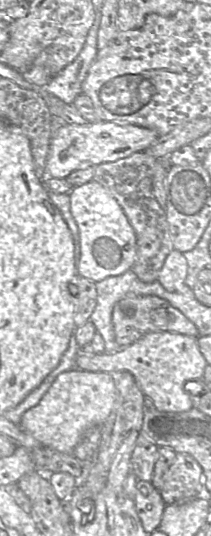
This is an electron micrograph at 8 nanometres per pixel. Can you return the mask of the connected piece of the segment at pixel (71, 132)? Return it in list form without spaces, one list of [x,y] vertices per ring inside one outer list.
[[[110,121],[72,125],[64,123],[52,138],[47,160],[47,174],[51,178],[67,179],[77,169],[115,162],[146,151],[160,136],[154,130]]]

